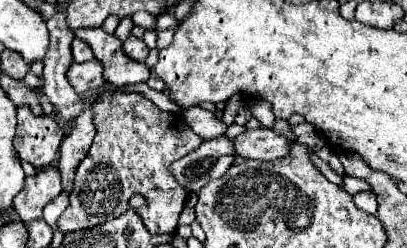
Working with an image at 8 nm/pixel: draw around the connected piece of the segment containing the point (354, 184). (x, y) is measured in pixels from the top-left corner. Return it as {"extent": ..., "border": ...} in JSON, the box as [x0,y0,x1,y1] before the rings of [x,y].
{"extent":[341,175,372,195],"border":[[[347,175],[344,177],[344,184],[342,184],[341,187],[346,190],[346,192],[352,195],[361,191],[372,192],[371,186],[366,181]]]}

